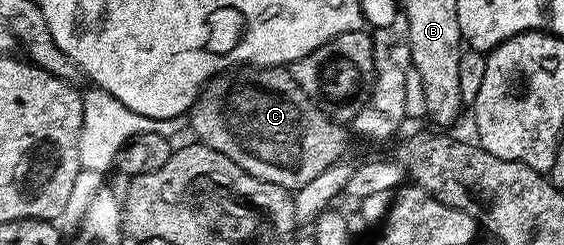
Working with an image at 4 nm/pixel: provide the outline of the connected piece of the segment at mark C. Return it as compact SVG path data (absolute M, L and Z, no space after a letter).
M240 66L219 76L213 76L200 90L200 97L192 103L192 132L197 141L214 150L218 154L226 154L230 162L234 162L244 172L254 178L274 182L278 186L295 190L306 186L306 182L318 178L332 164L341 163L344 147L348 144L348 136L327 116L325 109L317 101L308 96L294 82L291 71L287 67L253 68Z

